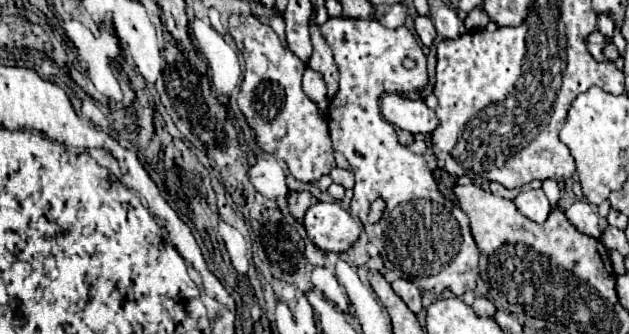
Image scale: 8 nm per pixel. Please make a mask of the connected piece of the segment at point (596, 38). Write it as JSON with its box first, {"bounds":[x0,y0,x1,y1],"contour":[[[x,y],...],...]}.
{"bounds":[586,30,608,62],"contour":[[[598,30],[592,32],[592,34],[588,34],[588,38],[586,38],[586,48],[588,48],[588,52],[592,54],[592,58],[596,58],[598,62],[606,60],[606,54],[604,54],[606,42],[608,42],[608,40],[606,40]]]}

